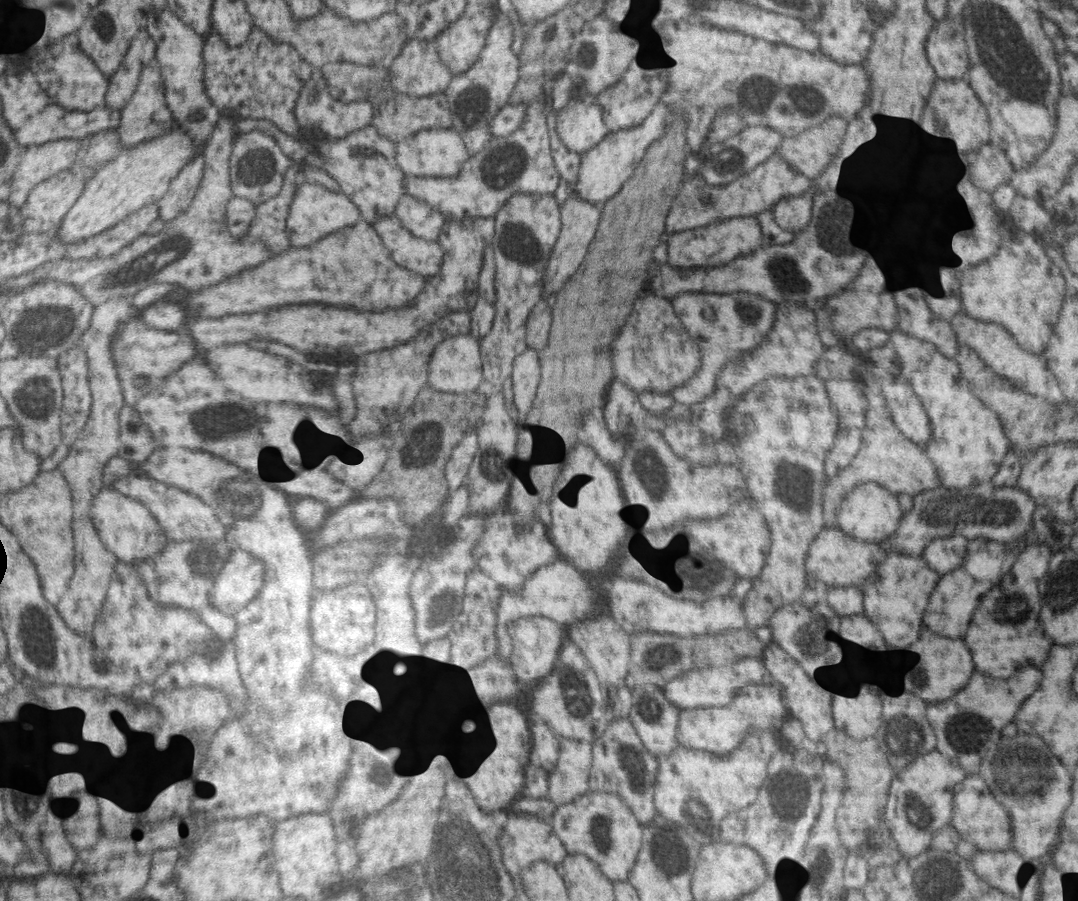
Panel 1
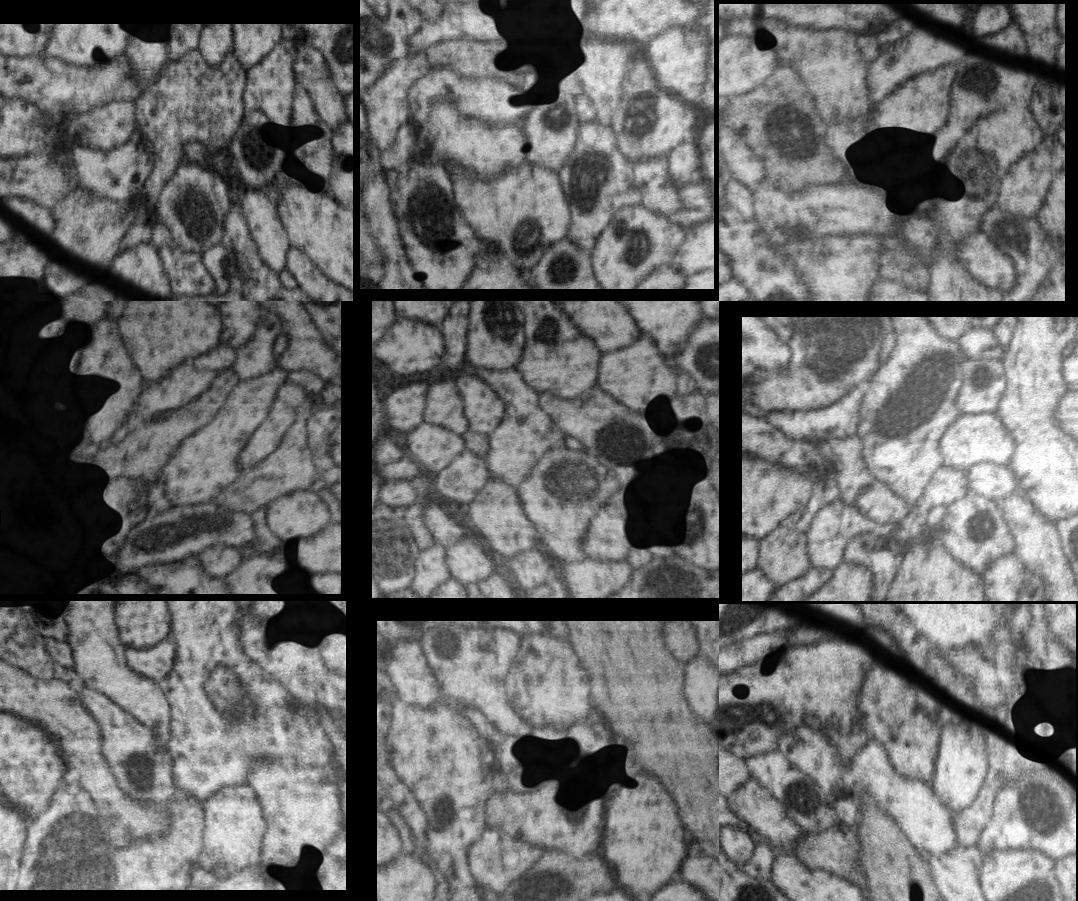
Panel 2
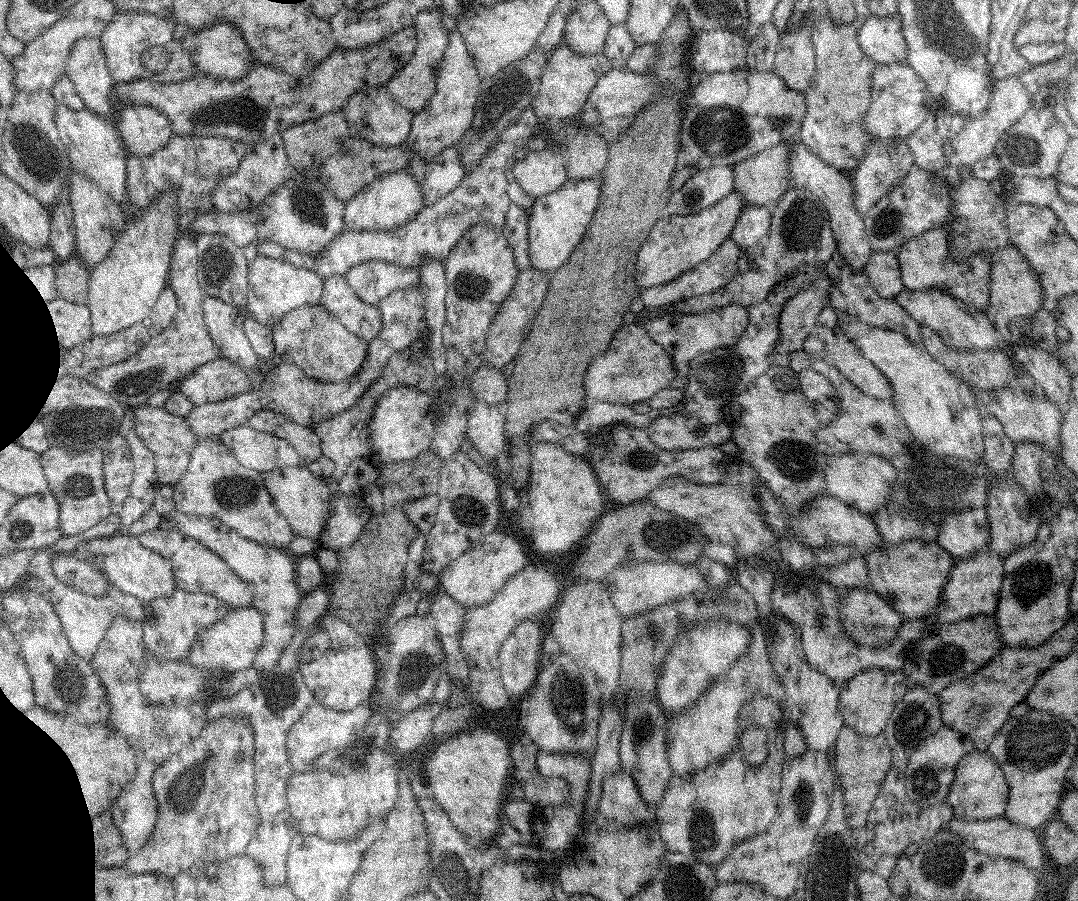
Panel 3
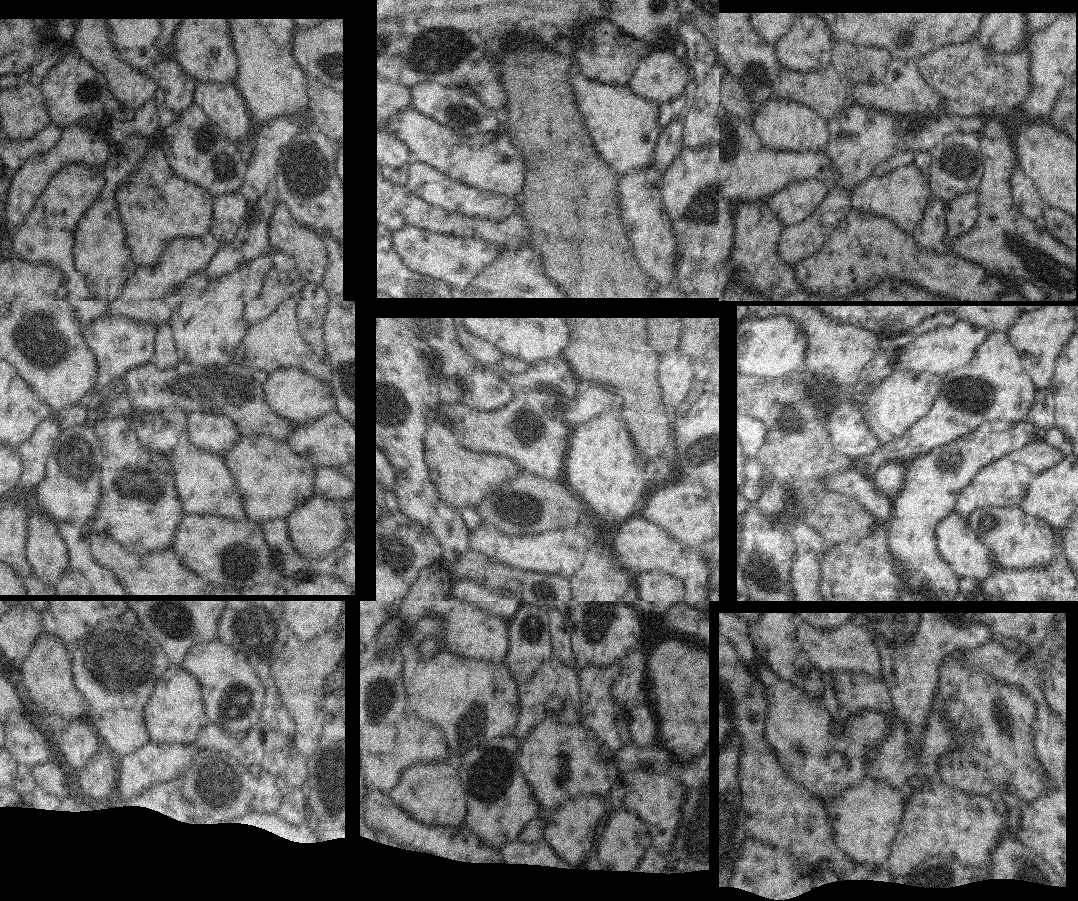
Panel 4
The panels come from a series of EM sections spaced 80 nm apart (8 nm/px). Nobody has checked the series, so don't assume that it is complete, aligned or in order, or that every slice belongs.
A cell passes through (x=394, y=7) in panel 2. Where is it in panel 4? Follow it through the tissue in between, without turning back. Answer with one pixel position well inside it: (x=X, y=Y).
(x=402, y=547)

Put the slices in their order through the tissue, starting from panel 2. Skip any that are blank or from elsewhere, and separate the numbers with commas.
2, 1, 4, 3

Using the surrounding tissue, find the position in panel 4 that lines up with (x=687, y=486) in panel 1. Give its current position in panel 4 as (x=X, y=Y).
(x=495, y=433)

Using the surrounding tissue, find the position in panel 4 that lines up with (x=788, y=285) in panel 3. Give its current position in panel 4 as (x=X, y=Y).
(x=319, y=224)

